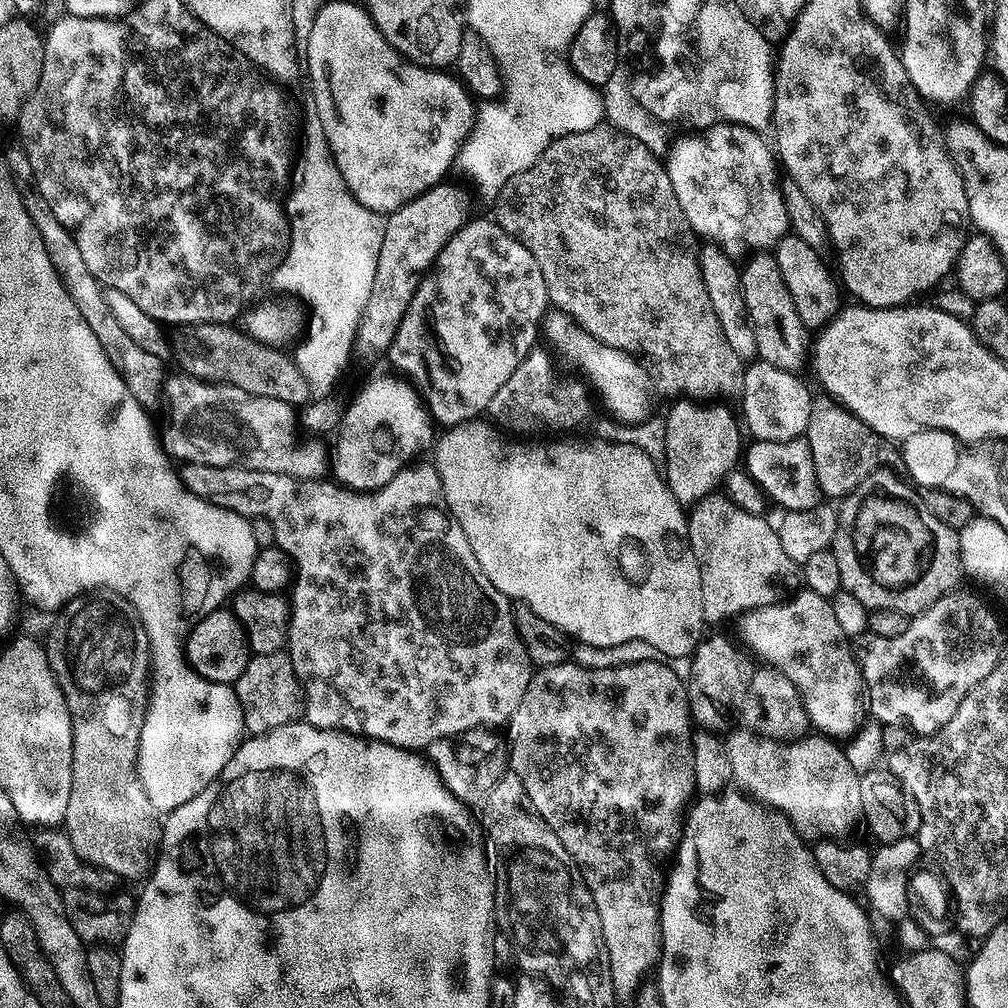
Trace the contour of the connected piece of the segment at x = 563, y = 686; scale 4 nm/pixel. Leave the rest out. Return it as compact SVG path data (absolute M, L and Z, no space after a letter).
M575 662L555 664L549 668L533 671L530 686L526 686L526 694L522 694L522 702L518 702L518 710L514 710L514 714L508 720L506 731L508 731L506 751L510 770L518 774L518 778L522 778L522 786L526 786L530 802L534 802L534 810L547 822L550 830L558 834L562 846L566 846L570 858L574 858L574 862L580 868L582 878L594 898L598 918L602 918L602 938L604 950L608 954L612 987L617 993L635 993L640 976L651 968L653 971L660 962L660 895L664 893L666 865L673 859L676 846L680 843L686 813L697 791L692 753L694 721L692 709L688 707L688 689L685 681L678 674L674 674L671 663L668 662L638 662L623 664L617 668L583 668Z

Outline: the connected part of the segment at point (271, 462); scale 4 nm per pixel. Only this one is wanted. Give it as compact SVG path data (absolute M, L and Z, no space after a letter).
M179 374L180 376L169 375L164 381L162 389L163 403L168 403L168 417L164 420L164 440L162 438L162 448L173 461L185 460L189 466L201 464L207 468L249 468L254 472L286 472L290 476L295 476L301 480L314 480L325 475L330 464L329 453L324 453L324 448L318 441L312 440L305 448L296 448L292 443L292 412L293 405L286 402L278 402L276 398L258 398L254 394L246 394L246 390L238 390L229 384L210 384L207 380L197 380L195 376Z

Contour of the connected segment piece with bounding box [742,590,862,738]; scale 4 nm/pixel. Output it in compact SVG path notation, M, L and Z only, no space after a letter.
M800 590L781 603L767 604L765 608L754 608L750 612L743 613L743 620L745 640L743 643L757 657L760 655L764 659L761 661L767 662L775 668L781 668L786 676L794 682L800 691L800 696L804 699L811 727L817 733L829 738L851 737L862 720L862 717L860 718L860 708L862 712L860 663L856 660L850 637L842 634L842 626L838 626L838 621L834 618L831 599L807 590Z

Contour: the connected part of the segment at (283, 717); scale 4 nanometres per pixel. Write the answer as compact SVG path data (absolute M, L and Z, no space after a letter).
M287 651L271 652L261 656L253 655L248 665L234 685L236 697L242 706L245 729L251 735L260 736L270 730L278 730L278 726L295 724L302 716L302 693L300 683L294 674L292 659Z

